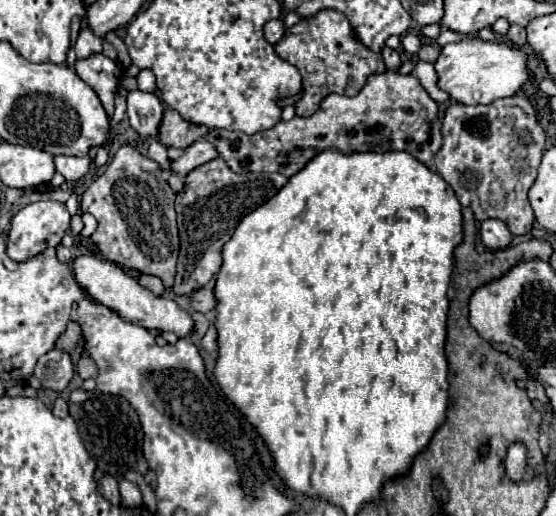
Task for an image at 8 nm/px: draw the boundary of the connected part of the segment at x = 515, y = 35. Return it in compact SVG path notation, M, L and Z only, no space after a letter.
M512 24L510 30L508 30L508 40L512 40L512 44L524 46L526 44L526 30L518 24Z

